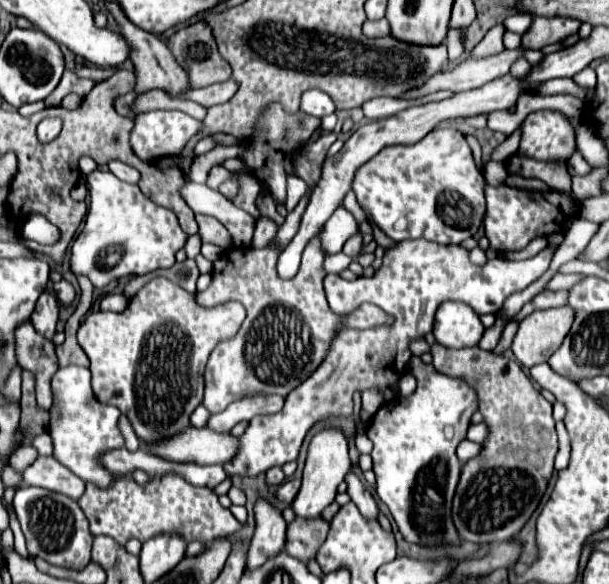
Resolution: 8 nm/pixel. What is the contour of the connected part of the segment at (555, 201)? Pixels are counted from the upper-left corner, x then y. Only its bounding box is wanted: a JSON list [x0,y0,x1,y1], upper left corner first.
[484,187,578,253]

